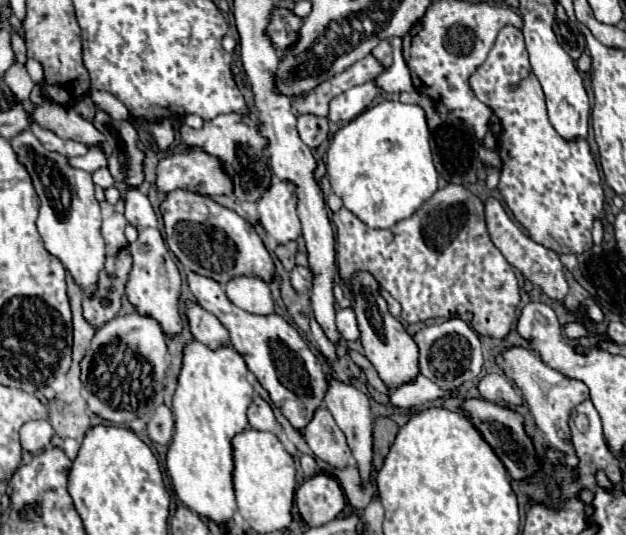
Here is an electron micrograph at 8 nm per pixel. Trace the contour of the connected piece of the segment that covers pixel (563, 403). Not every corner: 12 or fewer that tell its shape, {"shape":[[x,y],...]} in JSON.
{"shape":[[519,345],[495,363],[525,397],[537,427],[575,467],[567,419],[589,399],[581,381]]}

